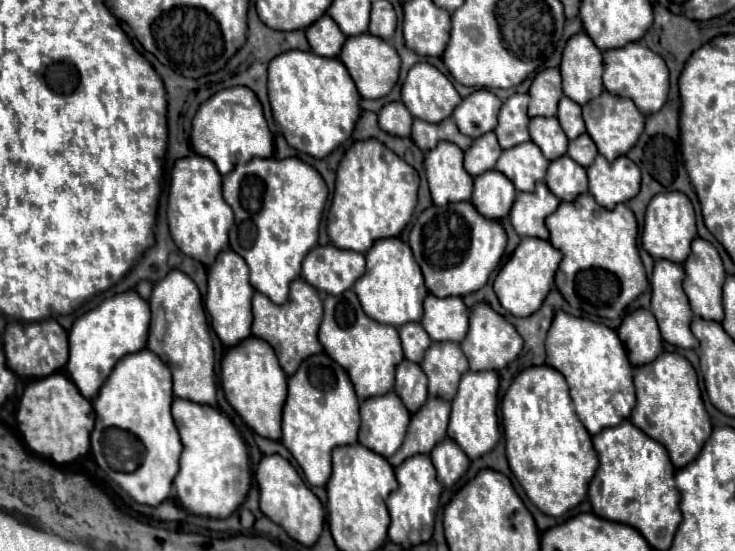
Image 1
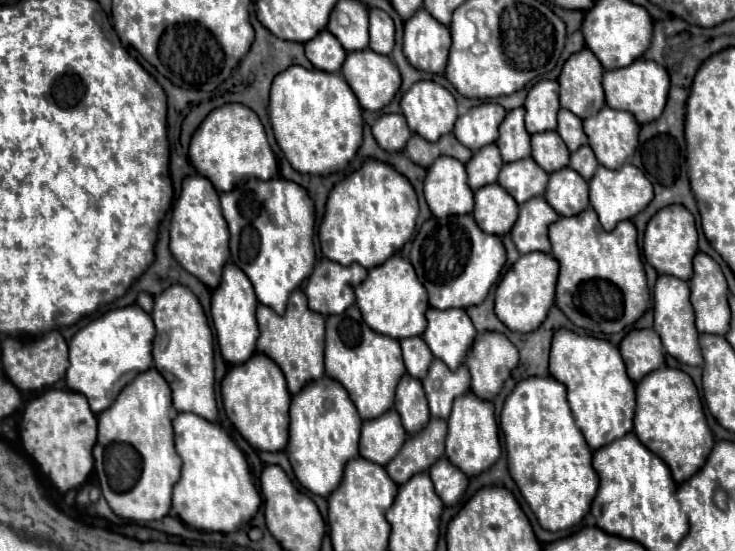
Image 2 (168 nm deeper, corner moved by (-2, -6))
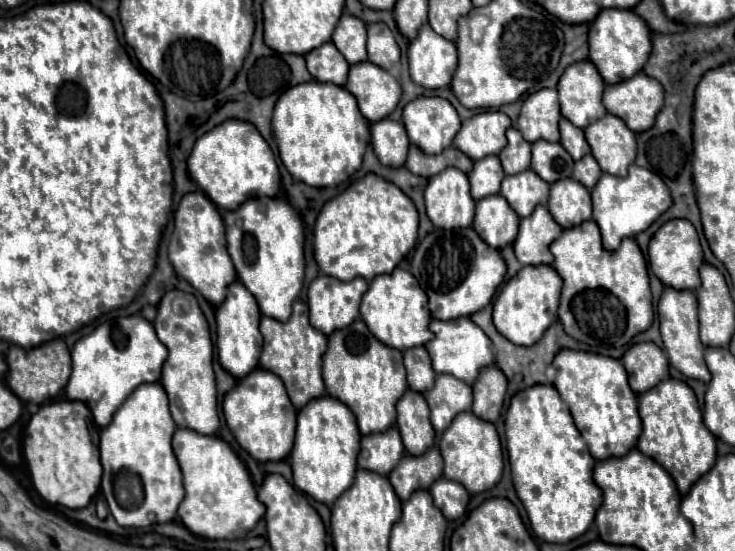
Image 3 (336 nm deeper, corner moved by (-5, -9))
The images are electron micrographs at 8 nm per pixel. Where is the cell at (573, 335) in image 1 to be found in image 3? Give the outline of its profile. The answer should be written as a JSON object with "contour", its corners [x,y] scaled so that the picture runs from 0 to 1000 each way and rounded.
{"contour":[[[765,632],[751,664],[756,668],[754,701],[773,733],[784,777],[803,813],[803,824],[816,835],[860,817],[860,809],[865,809],[865,795],[871,791],[868,719],[854,701],[854,682],[846,657],[830,646]]]}

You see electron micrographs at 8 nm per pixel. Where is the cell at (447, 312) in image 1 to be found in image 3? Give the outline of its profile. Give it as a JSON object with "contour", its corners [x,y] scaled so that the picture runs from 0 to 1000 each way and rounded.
{"contour":[[[620,577],[615,584],[588,581],[582,595],[585,595],[585,603],[590,603],[590,613],[580,624],[580,635],[588,650],[588,664],[593,675],[615,679],[615,682],[642,697],[648,690],[648,679],[653,675],[653,668],[672,661],[672,650],[667,639],[667,613],[639,577]]]}

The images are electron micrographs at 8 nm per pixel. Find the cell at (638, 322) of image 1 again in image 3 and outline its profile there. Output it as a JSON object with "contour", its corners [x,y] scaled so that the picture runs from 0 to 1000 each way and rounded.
{"contour":[[[890,621],[860,624],[846,646],[846,661],[854,675],[857,704],[865,715],[884,708],[909,682],[909,650]]]}

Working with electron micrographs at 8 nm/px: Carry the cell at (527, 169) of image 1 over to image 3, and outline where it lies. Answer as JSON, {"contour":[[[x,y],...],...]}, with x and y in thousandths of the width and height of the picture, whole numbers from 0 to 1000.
{"contour":[[[718,305],[707,316],[688,319],[683,327],[680,352],[691,363],[691,370],[707,396],[716,396],[729,374],[746,367],[746,345],[748,334]]]}

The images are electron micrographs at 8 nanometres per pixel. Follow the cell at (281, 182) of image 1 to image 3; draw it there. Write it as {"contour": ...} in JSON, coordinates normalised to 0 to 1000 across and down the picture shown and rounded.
{"contour":[[[340,359],[321,381],[305,381],[310,457],[324,505],[346,534],[359,574],[389,584],[414,512],[414,414],[389,359]]]}

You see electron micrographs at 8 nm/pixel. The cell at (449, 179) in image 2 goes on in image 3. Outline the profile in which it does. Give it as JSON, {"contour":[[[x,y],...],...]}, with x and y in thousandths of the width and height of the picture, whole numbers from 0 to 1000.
{"contour":[[[607,305],[596,319],[588,319],[580,345],[580,385],[582,396],[593,414],[626,414],[626,410],[639,410],[645,399],[645,377],[648,367],[639,356],[639,334],[637,319],[620,305]]]}

